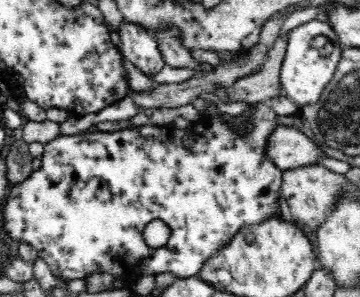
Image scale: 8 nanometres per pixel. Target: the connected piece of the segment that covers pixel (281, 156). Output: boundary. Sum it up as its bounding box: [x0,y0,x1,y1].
[266,126,325,171]

